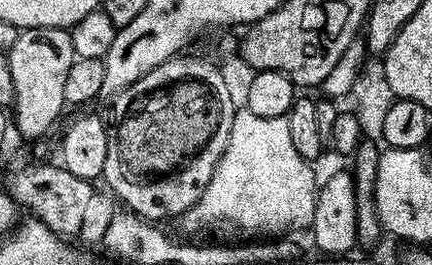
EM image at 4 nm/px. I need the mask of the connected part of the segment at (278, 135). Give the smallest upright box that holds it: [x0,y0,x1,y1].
[180,108,316,236]

